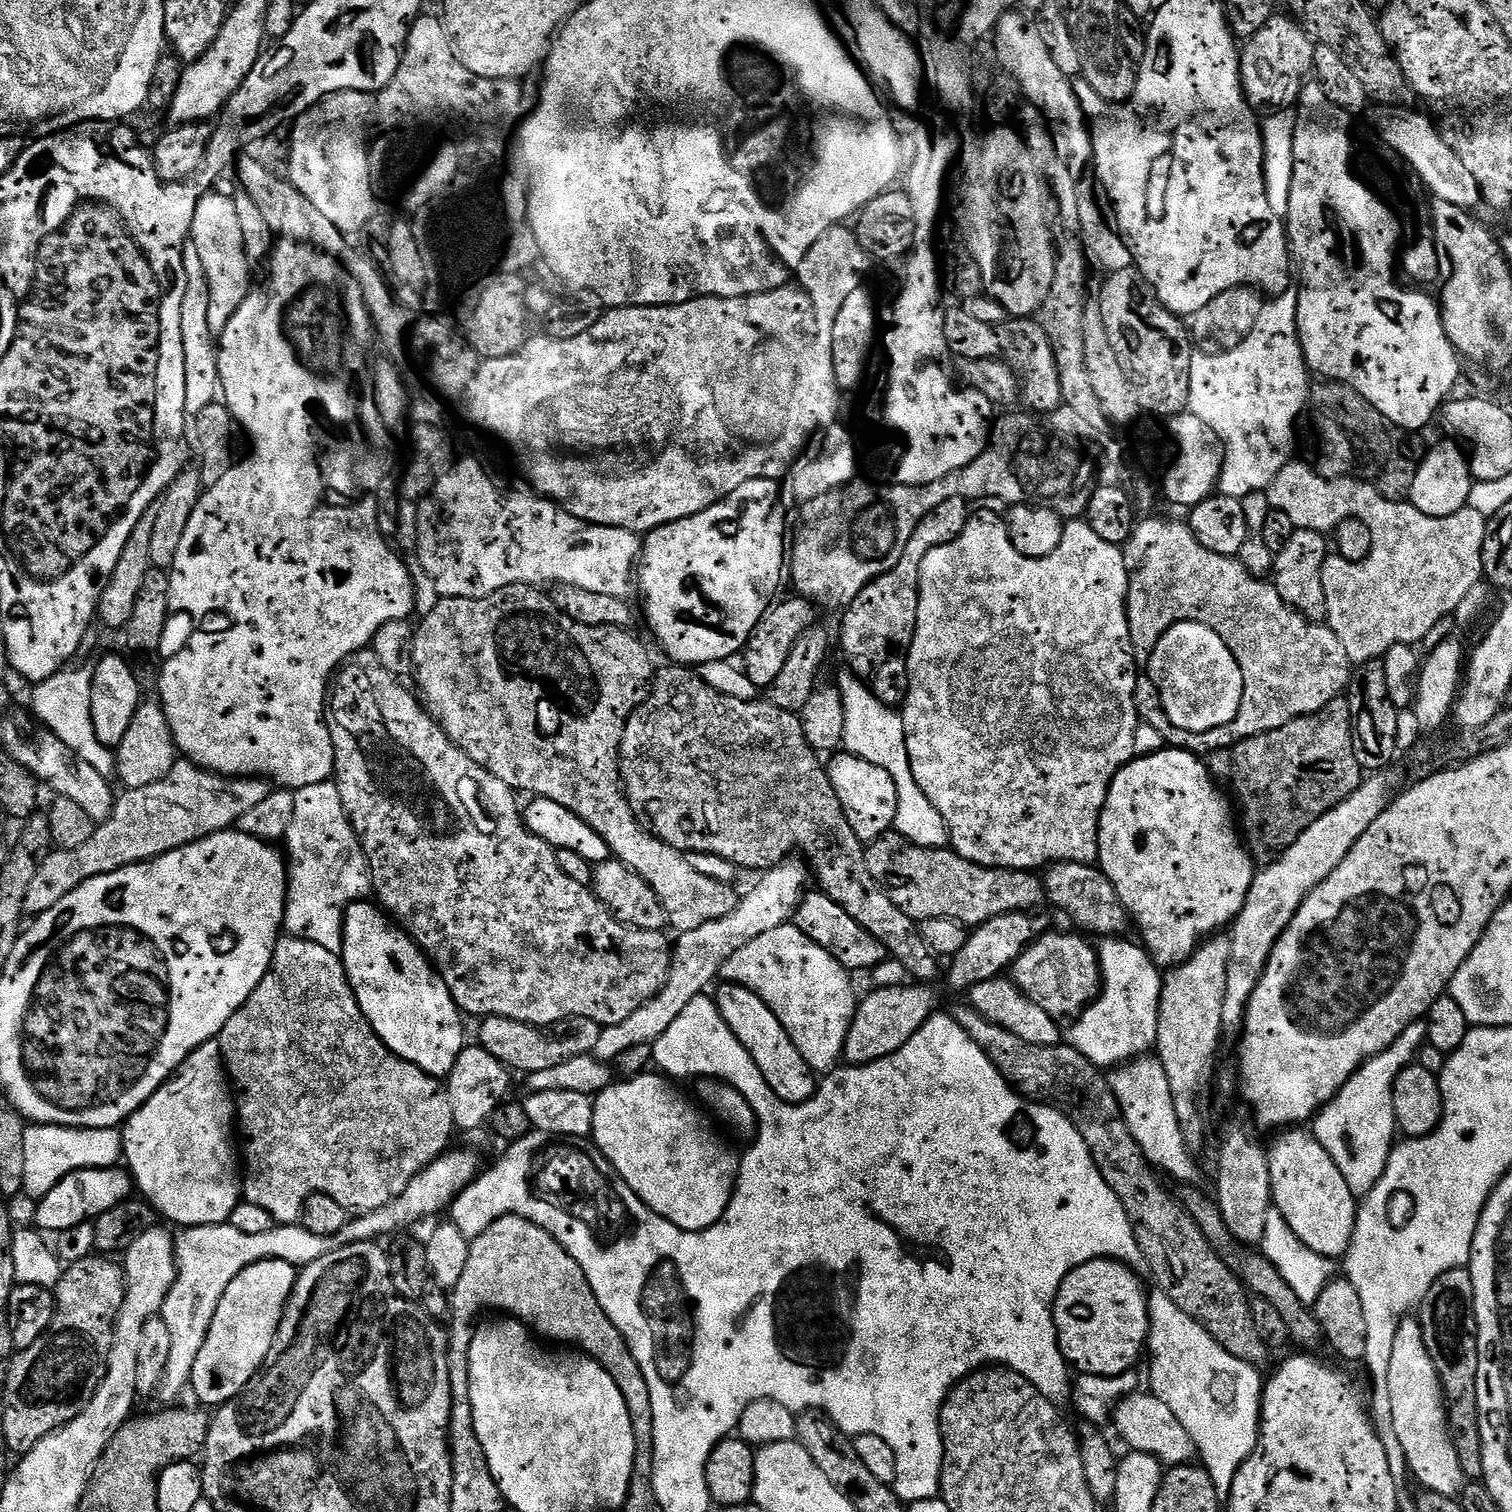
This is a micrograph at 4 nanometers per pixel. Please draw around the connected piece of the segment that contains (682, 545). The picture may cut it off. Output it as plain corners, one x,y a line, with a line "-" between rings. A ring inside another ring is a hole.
751,480
738,486
738,490
730,493
725,500
711,504
706,510
693,516
674,520
669,524
661,525
660,528
653,528
643,537
638,561
638,588
639,591
644,591
644,612
648,615
648,624
652,627
657,642
664,647
665,654
672,659
669,661
680,666
703,666
719,660
731,661
739,657
747,648
750,634
758,626
764,613
768,611
770,601
773,599
771,596
780,588
780,575
784,572
784,508
786,509
786,501
782,495
781,485
777,481

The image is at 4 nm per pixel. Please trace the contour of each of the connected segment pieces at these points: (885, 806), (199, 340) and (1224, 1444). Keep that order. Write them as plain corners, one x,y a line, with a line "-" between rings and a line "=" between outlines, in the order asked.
843,755
838,757
833,764
829,763
827,769
830,782
840,799
840,805
844,811
844,819
852,827
852,832
858,839
865,842
879,840
881,836
889,835
893,831
896,815
900,810
900,792
896,789
896,779
882,766
874,766
860,756
=
190,240
185,241
181,248
181,273
183,276
182,296
182,344
183,344
183,366
186,381
185,399
182,405
183,411
199,417
200,412
215,401
218,394
219,376
216,370
216,358
214,346
210,344
212,333
209,330
209,282
202,260
198,255
197,246
=
1158,1286
1148,1292
1148,1342
1147,1355
1152,1355
1148,1364
1148,1376
1152,1379
1152,1395
1166,1402
1170,1410
1182,1422
1186,1434
1196,1443
1196,1451
1202,1467
1210,1474
1218,1494
1228,1497
1234,1486
1238,1470
1250,1458
1260,1437
1260,1402
1262,1399
1262,1376
1255,1367
1242,1358
1234,1358
1190,1314
1178,1310
1174,1302

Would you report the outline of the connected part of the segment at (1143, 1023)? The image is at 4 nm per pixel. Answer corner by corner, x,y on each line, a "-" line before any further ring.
1104,938
1099,941
1102,989
1095,1003
1071,1025
1071,1047
1079,1050
1101,1070
1127,1065
1151,1053
1156,1047
1160,1029
1161,969
1139,943
1131,944
1124,939
1128,938

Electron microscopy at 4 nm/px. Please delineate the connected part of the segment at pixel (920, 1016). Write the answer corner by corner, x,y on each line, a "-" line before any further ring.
908,982
905,988
876,988
856,1005
852,1025
846,1034
843,1059
849,1065
859,1066
893,1056
937,1012
936,992
927,983

